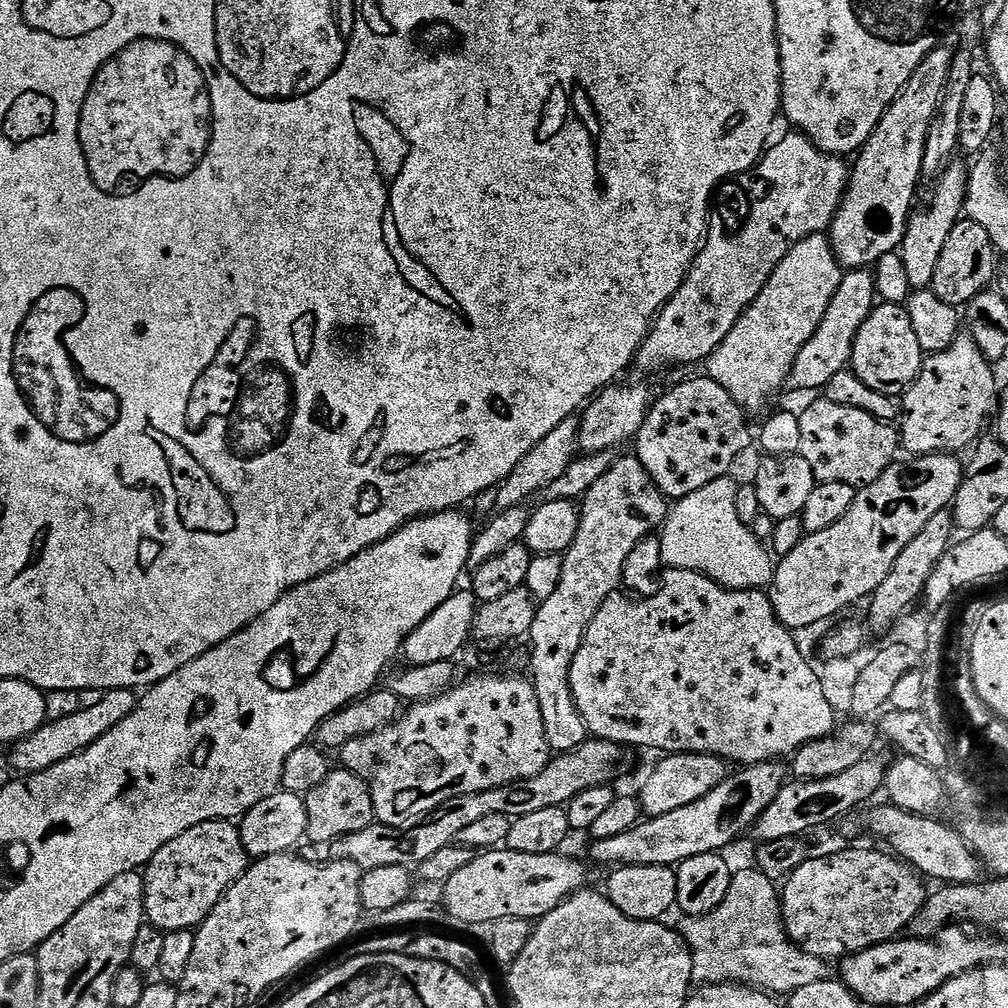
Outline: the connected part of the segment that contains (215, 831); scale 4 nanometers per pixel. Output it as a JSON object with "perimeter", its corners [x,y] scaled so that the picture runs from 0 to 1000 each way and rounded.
{"perimeter":[[[209,813],[200,815],[173,831],[173,835],[165,835],[157,847],[142,862],[143,871],[143,907],[146,916],[160,925],[176,925],[177,923],[193,923],[198,916],[216,899],[216,895],[224,887],[227,879],[246,862],[248,850],[240,839],[238,822],[228,813]]]}

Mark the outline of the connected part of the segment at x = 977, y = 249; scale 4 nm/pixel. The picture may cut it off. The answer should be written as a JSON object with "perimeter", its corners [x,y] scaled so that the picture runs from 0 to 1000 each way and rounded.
{"perimeter":[[[952,216],[942,228],[935,252],[932,253],[923,289],[931,292],[931,296],[939,302],[961,302],[971,290],[981,289],[983,282],[980,281],[989,277],[988,257],[988,245],[982,240],[982,232],[978,232],[977,226],[965,218]]]}

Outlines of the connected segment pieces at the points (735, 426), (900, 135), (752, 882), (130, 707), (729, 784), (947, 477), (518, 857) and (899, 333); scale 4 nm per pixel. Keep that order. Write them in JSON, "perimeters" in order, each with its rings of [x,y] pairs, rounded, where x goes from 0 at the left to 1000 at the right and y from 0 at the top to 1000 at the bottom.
{"perimeters":[[[[694,371],[691,377],[669,382],[643,406],[639,422],[629,434],[629,450],[658,492],[670,498],[725,469],[730,455],[742,444],[741,415],[739,406],[712,379]]],[[[934,42],[927,50],[923,50],[923,54],[915,58],[911,69],[903,73],[903,81],[899,81],[891,97],[887,97],[879,113],[875,113],[867,133],[863,133],[863,137],[848,156],[849,164],[844,164],[841,188],[837,189],[833,207],[829,209],[823,227],[825,247],[838,267],[864,267],[876,254],[894,245],[902,214],[907,209],[905,201],[909,198],[909,186],[915,183],[915,157],[919,153],[919,133],[923,133],[923,121],[927,121],[933,108],[940,84],[942,65],[947,57],[948,48],[940,45],[940,42]]],[[[749,859],[738,861],[727,868],[724,883],[716,895],[704,907],[699,909],[685,909],[678,915],[677,928],[683,936],[687,947],[687,970],[691,977],[703,976],[741,976],[753,980],[763,986],[785,986],[796,982],[796,978],[805,978],[807,974],[822,971],[822,953],[816,948],[800,946],[786,932],[778,921],[774,895],[776,889],[771,878],[760,867],[756,867]]],[[[111,683],[103,688],[101,696],[95,697],[94,700],[85,700],[74,704],[75,706],[67,706],[64,710],[58,711],[56,715],[53,713],[51,716],[45,716],[41,722],[34,724],[34,728],[12,739],[10,751],[12,750],[13,759],[11,758],[11,761],[13,763],[16,761],[20,765],[17,767],[20,768],[50,764],[50,760],[85,744],[93,736],[97,736],[101,728],[113,724],[113,720],[117,720],[121,712],[127,712],[135,703],[136,693],[136,688],[130,683]]],[[[763,756],[735,761],[727,765],[716,777],[708,780],[700,792],[692,792],[692,796],[685,796],[685,800],[673,800],[673,804],[665,804],[665,808],[636,813],[621,827],[612,827],[610,831],[597,831],[584,836],[582,852],[591,857],[607,857],[603,859],[622,859],[636,857],[637,859],[674,859],[681,851],[692,851],[692,847],[714,845],[722,841],[734,828],[741,826],[750,813],[772,792],[775,782],[780,777],[780,762],[777,757]]],[[[928,448],[922,452],[905,452],[904,454],[897,455],[901,456],[895,457],[896,455],[894,455],[892,458],[886,458],[871,475],[862,480],[858,480],[856,484],[852,485],[847,494],[847,502],[843,502],[843,506],[839,506],[839,510],[835,510],[835,514],[831,514],[831,518],[827,518],[827,522],[822,522],[819,526],[801,529],[798,536],[792,538],[792,542],[788,542],[788,546],[784,546],[784,550],[773,553],[766,569],[764,590],[771,613],[773,613],[782,624],[806,623],[809,619],[813,619],[816,615],[821,615],[824,611],[829,611],[832,607],[839,606],[844,599],[849,599],[852,595],[854,595],[854,597],[860,596],[862,592],[864,592],[865,587],[871,585],[871,580],[879,574],[879,569],[883,569],[883,562],[887,562],[888,556],[891,555],[891,550],[895,550],[895,546],[899,546],[900,540],[910,532],[911,526],[915,526],[915,522],[919,522],[919,517],[921,517],[922,514],[927,514],[927,510],[931,510],[931,506],[940,504],[944,497],[947,496],[948,488],[952,485],[952,480],[956,477],[956,469],[958,467],[954,456],[952,460],[953,453],[951,451]]],[[[503,843],[477,844],[469,848],[466,859],[454,863],[450,871],[440,874],[440,897],[445,907],[460,917],[484,919],[498,911],[531,915],[580,880],[579,872],[583,869],[579,862],[580,854],[560,848],[556,845],[514,847]]],[[[873,300],[865,307],[859,319],[855,319],[851,335],[847,335],[843,368],[855,375],[855,379],[859,379],[863,387],[893,395],[904,381],[909,380],[918,356],[919,350],[915,343],[911,343],[911,335],[907,332],[907,322],[903,320],[900,305]]]]}

